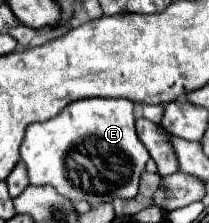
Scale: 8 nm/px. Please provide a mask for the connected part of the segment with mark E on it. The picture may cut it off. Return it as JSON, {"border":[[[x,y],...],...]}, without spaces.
{"border":[[[78,99],[66,105],[54,119],[32,123],[20,145],[20,159],[26,163],[30,185],[52,185],[72,201],[86,199],[92,205],[108,203],[114,197],[134,197],[150,153],[134,131],[134,103],[126,99]]]}

